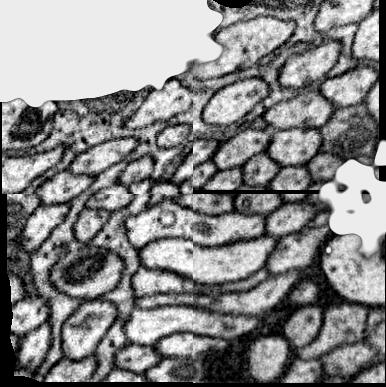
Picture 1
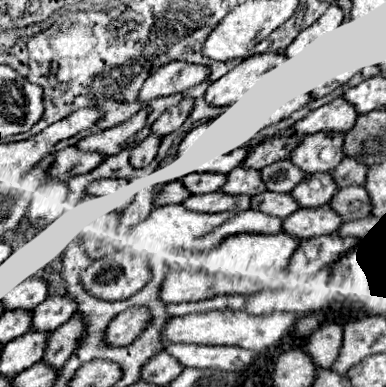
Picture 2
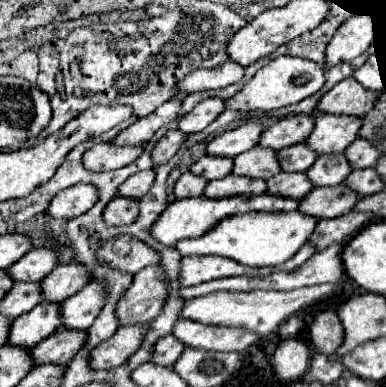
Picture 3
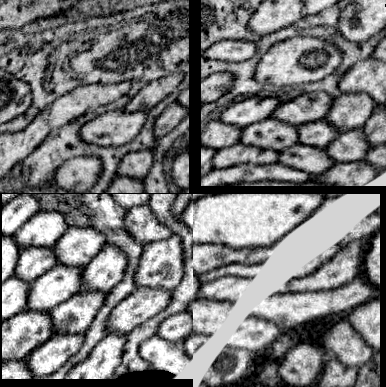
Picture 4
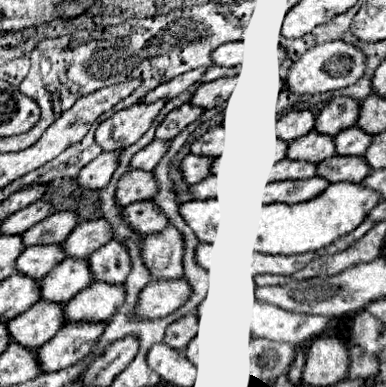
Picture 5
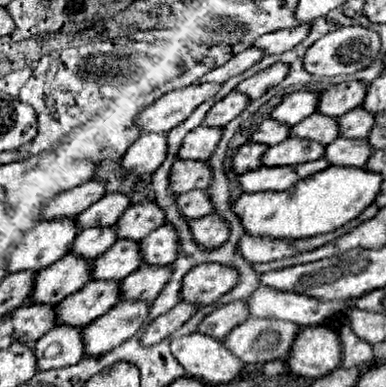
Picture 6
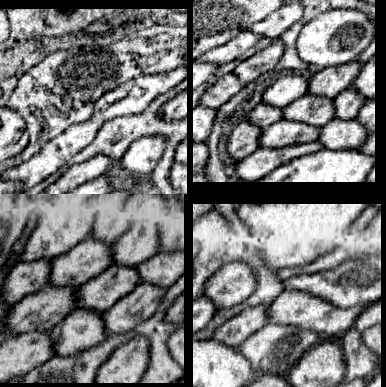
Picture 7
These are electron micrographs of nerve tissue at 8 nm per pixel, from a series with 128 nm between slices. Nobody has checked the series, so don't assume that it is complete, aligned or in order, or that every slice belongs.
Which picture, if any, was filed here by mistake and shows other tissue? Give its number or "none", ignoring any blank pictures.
none

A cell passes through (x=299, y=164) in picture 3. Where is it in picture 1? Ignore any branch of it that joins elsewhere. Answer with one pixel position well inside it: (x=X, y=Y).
(x=257, y=172)

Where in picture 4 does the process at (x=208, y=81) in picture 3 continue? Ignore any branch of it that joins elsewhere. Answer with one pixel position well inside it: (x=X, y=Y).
(x=238, y=51)

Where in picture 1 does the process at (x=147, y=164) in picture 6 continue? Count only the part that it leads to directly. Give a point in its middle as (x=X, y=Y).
(x=40, y=226)

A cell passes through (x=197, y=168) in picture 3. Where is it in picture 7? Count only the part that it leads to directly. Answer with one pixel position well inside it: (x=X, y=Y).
(x=264, y=116)

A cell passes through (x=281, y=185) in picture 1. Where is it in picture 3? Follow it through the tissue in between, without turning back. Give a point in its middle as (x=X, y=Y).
(x=331, y=170)

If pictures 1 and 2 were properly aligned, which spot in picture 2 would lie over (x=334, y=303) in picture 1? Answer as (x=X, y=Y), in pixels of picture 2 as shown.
(x=349, y=322)

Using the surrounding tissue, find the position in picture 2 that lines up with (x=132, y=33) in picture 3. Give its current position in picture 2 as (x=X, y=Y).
(x=120, y=22)

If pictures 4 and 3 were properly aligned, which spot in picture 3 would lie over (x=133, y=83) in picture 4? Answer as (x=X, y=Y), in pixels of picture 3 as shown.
(x=150, y=96)

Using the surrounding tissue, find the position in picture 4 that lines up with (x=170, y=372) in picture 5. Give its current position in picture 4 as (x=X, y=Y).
(x=179, y=358)

